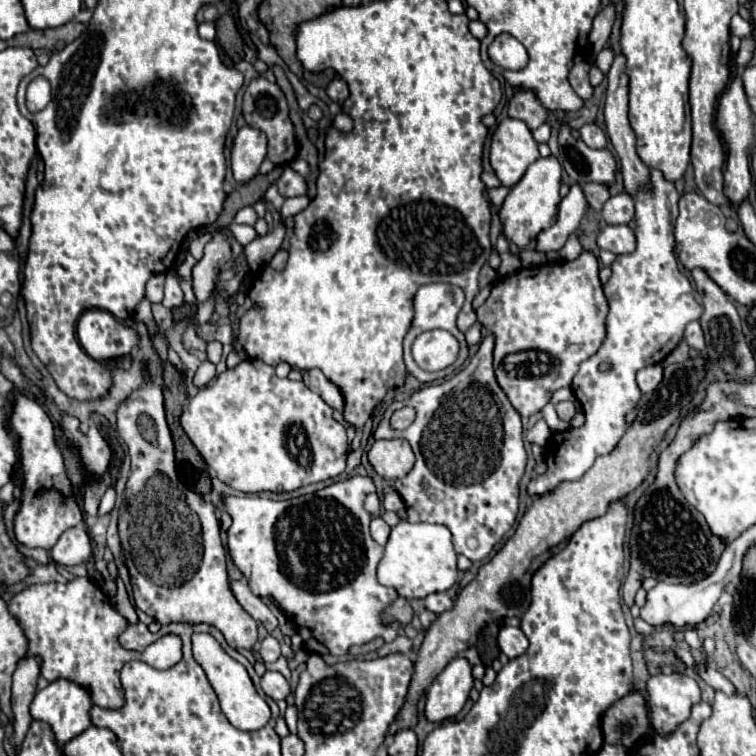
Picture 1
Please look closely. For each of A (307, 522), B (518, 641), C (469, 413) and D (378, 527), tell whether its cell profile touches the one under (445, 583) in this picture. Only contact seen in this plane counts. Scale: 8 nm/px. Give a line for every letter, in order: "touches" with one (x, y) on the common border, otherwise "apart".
A: touches (377, 578)
B: apart
C: touches (450, 532)
D: touches (388, 536)

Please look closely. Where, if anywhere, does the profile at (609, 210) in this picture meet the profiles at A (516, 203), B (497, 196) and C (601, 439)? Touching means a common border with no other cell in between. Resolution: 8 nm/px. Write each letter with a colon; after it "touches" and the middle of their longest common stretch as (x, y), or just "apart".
A: apart
B: apart
C: touches (634, 208)

